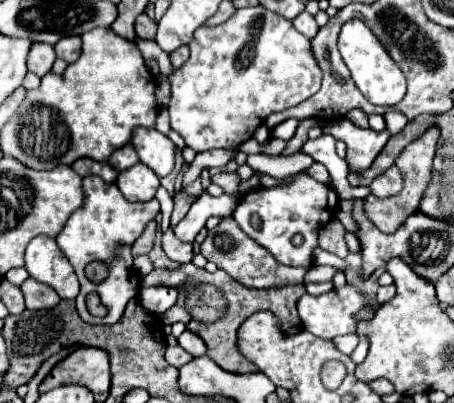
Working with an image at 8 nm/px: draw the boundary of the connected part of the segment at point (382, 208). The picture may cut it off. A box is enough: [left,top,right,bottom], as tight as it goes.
[364,128,438,234]

